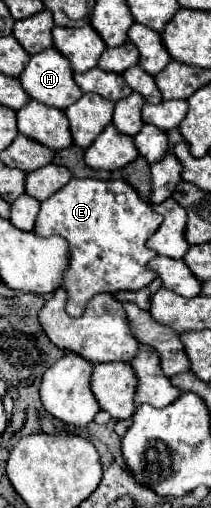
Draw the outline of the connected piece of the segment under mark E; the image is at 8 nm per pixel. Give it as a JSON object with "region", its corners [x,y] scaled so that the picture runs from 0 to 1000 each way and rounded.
{"region":[[[346,348],[194,400],[156,455],[194,467],[289,463],[327,478],[327,522],[289,561],[318,573],[308,612],[327,624],[374,624],[403,596],[460,577],[659,573],[744,545],[725,533],[697,533],[706,510],[744,498],[697,490],[687,474],[744,455],[763,435],[763,423],[725,419],[716,404],[668,396],[592,356]]]}

